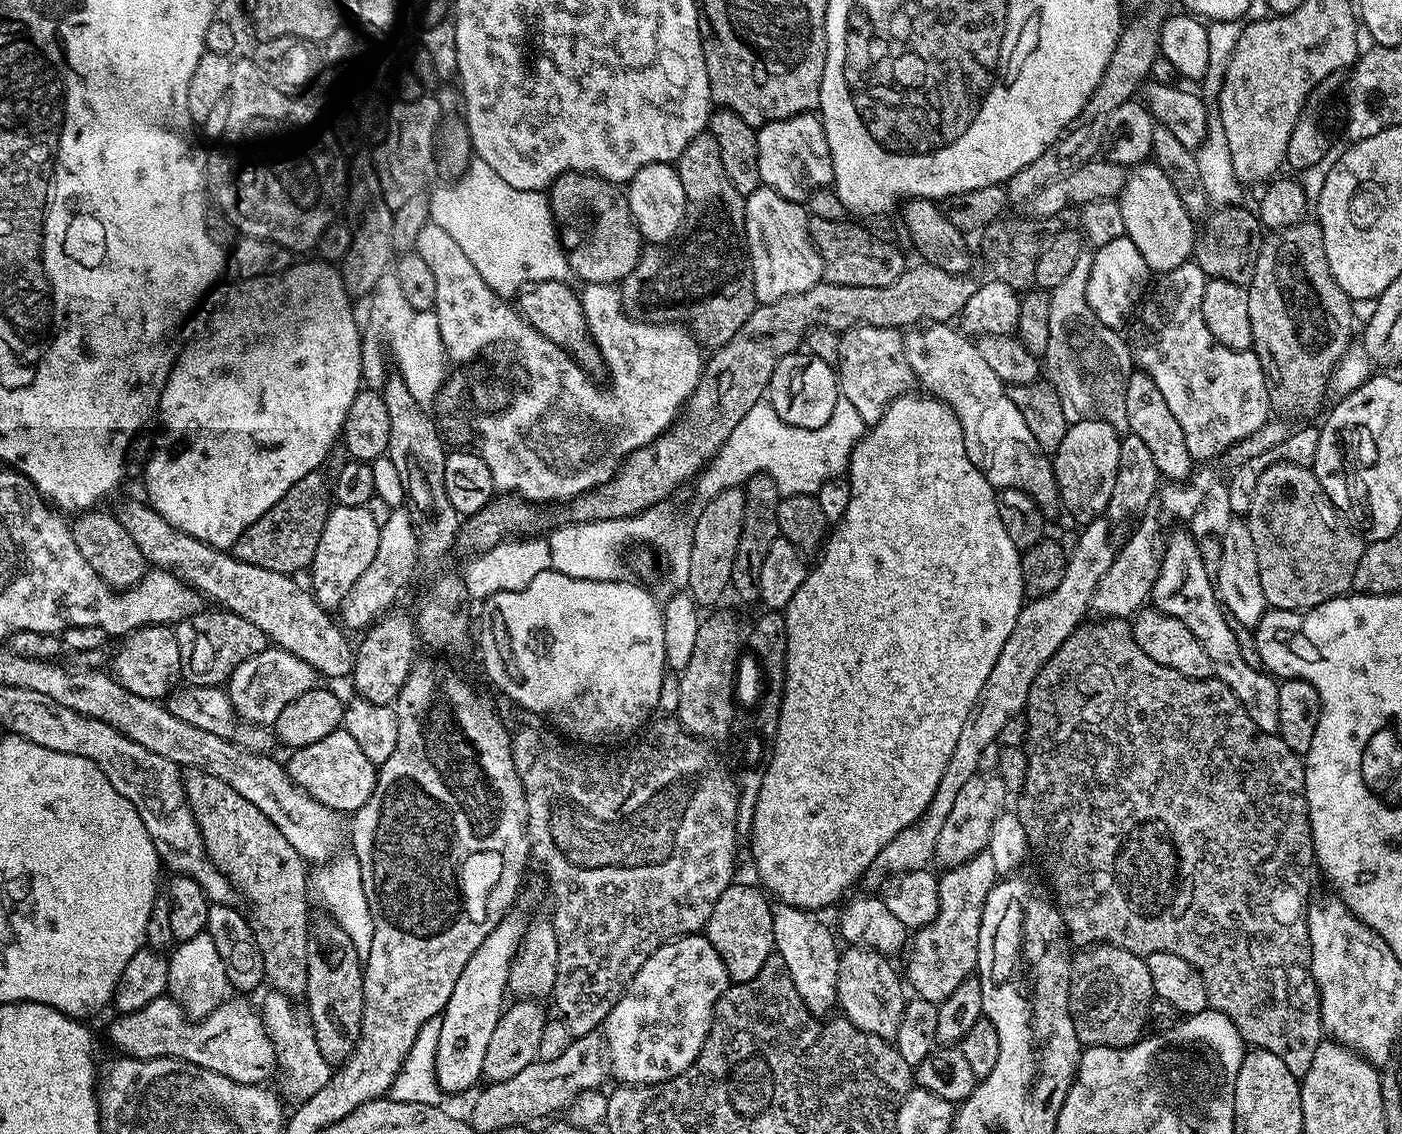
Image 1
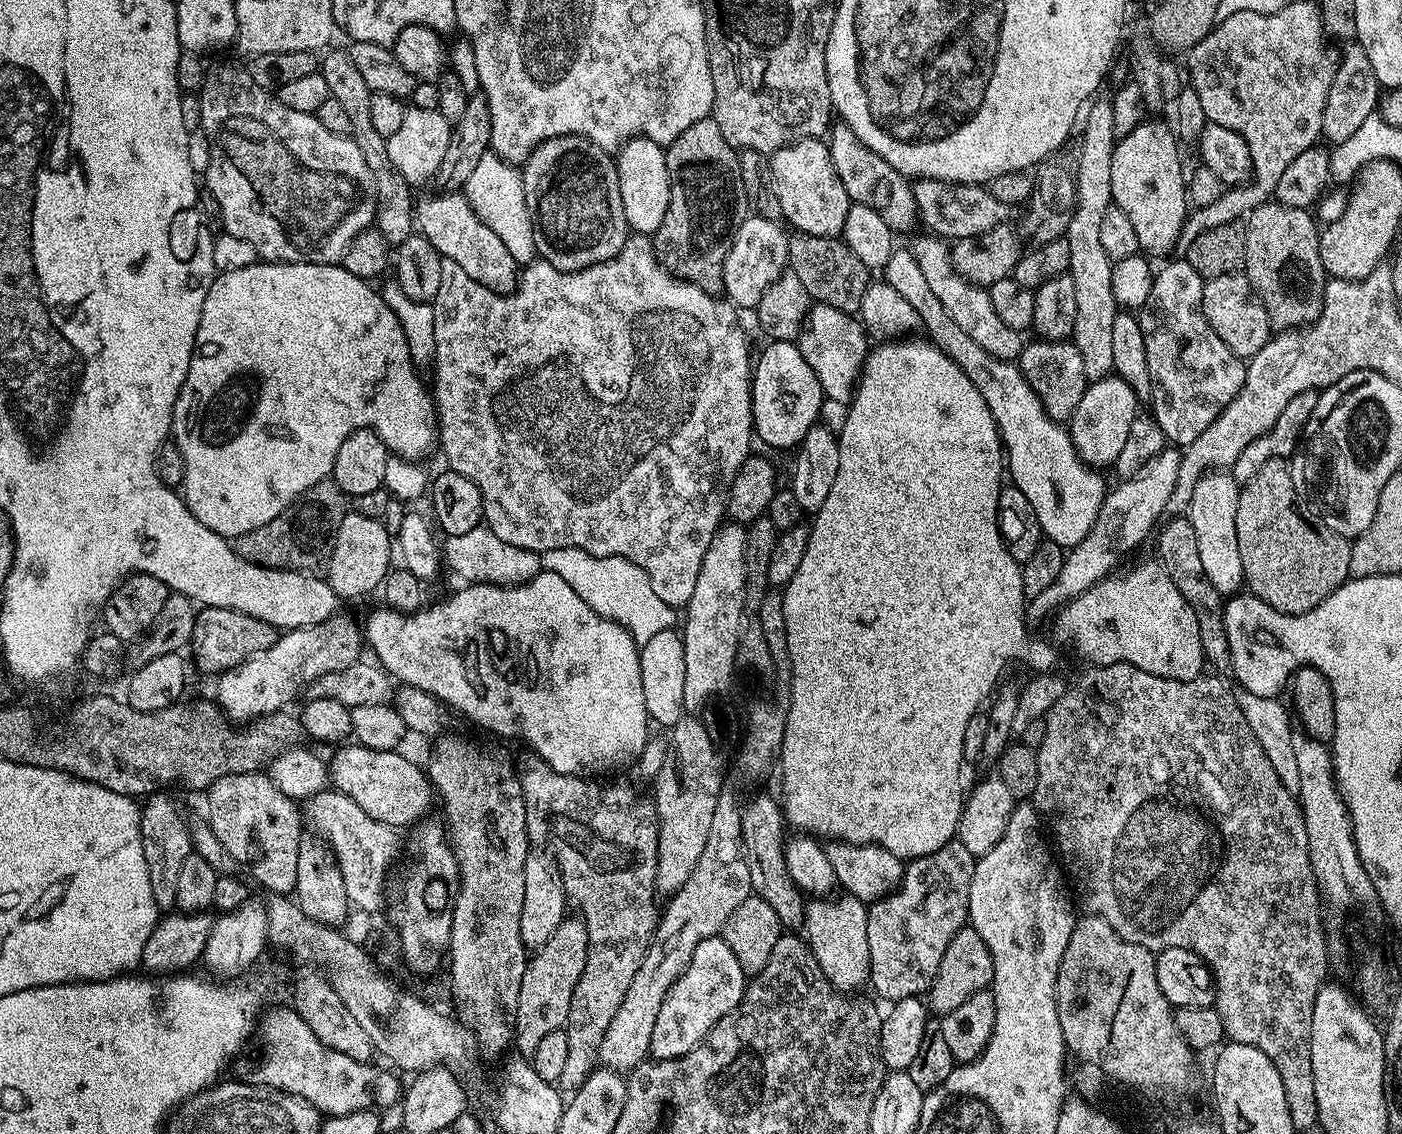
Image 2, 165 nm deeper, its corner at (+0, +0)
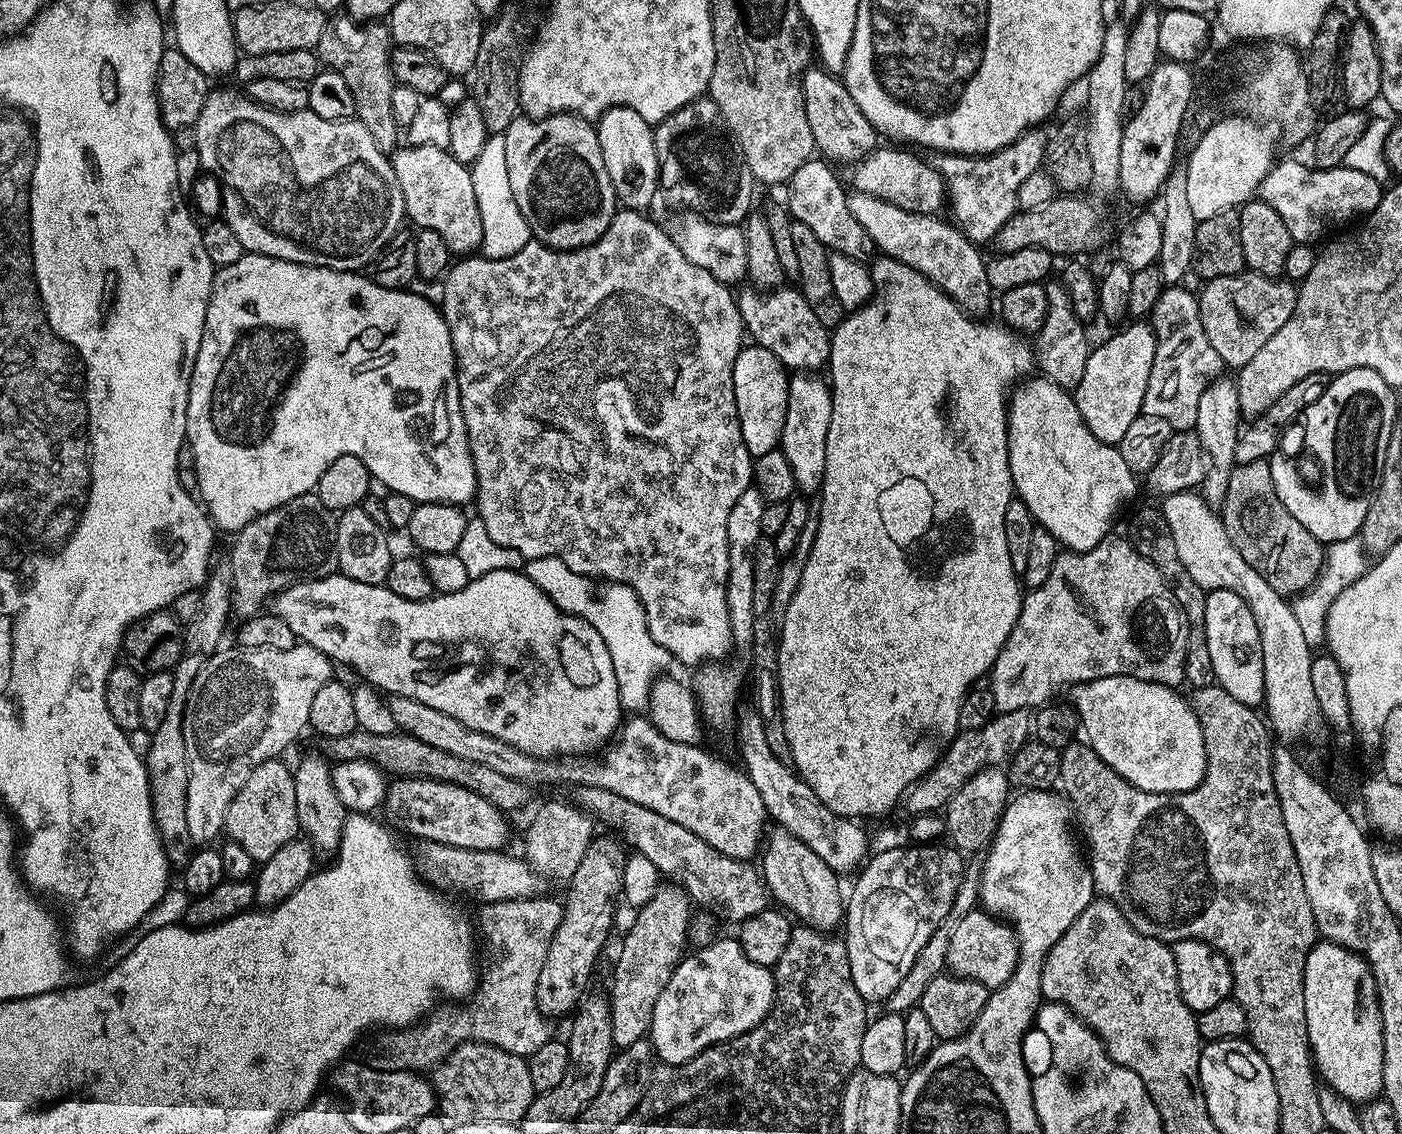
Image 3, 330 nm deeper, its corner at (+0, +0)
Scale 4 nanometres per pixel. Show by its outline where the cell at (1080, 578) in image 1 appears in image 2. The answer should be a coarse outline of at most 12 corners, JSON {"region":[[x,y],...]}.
{"region":[[1165,446],[1107,493],[1065,551],[1058,578],[1027,601],[1047,621],[1117,567],[1165,515],[1181,453]]}

